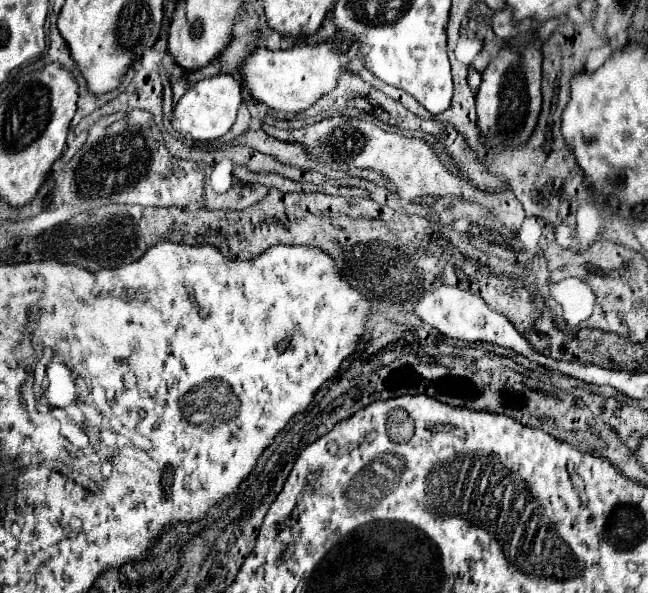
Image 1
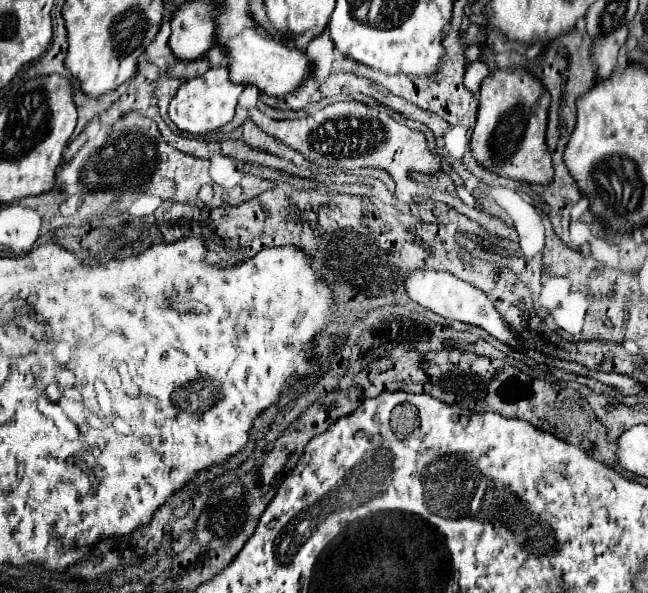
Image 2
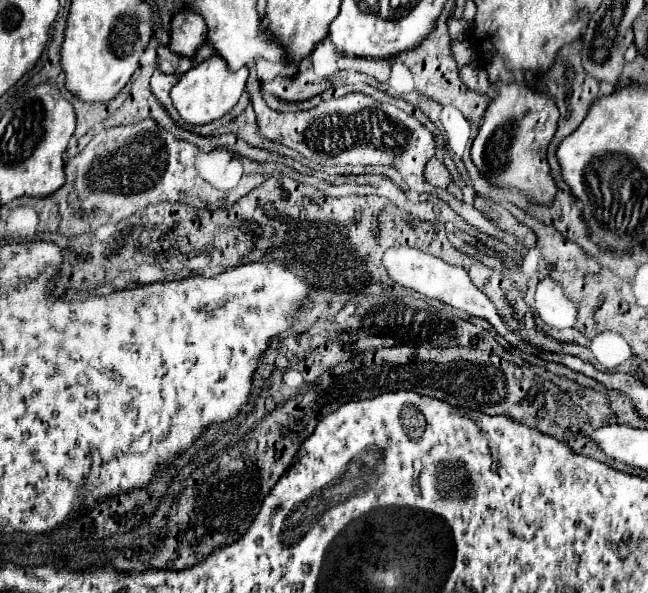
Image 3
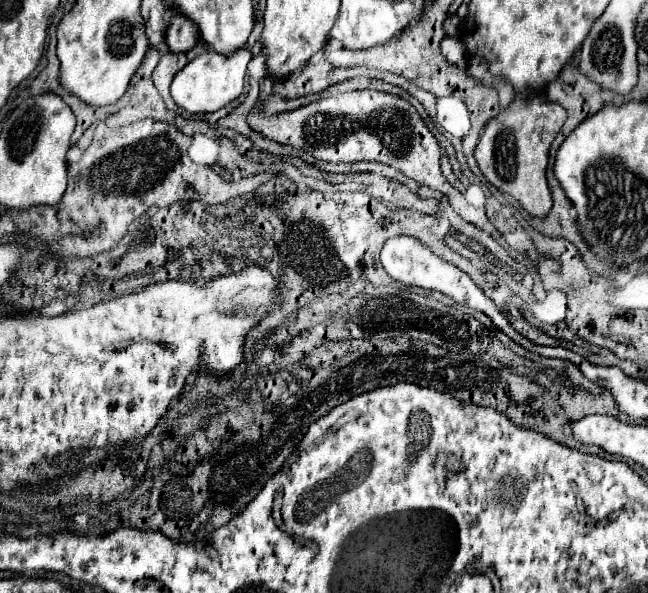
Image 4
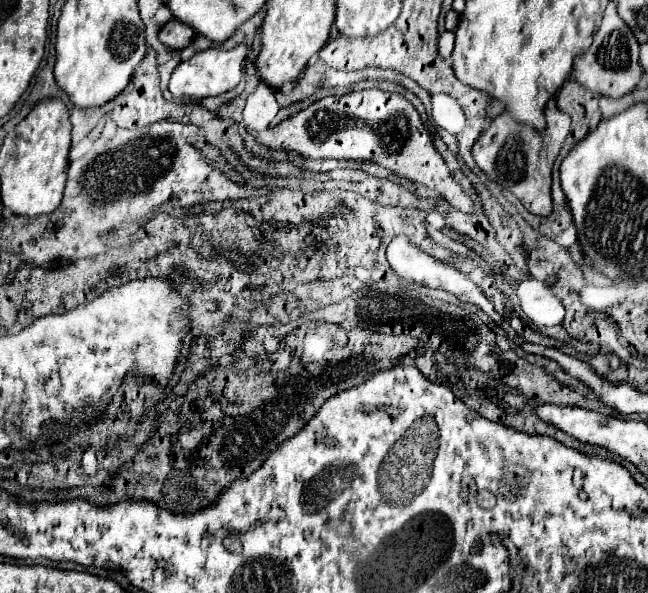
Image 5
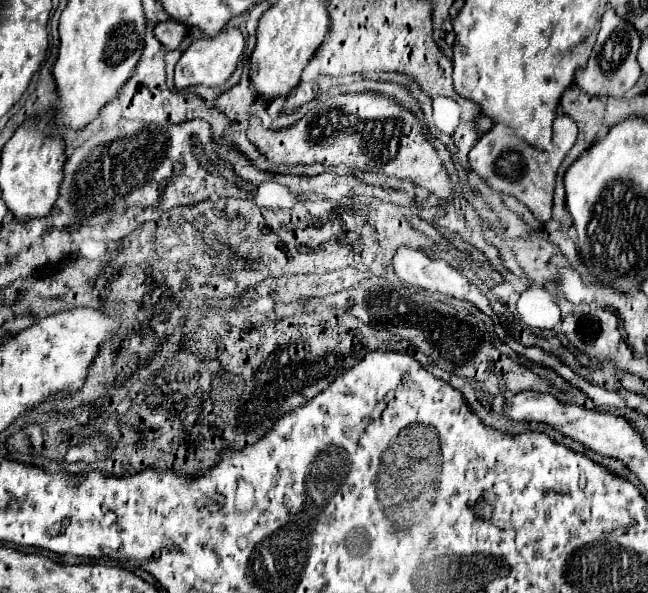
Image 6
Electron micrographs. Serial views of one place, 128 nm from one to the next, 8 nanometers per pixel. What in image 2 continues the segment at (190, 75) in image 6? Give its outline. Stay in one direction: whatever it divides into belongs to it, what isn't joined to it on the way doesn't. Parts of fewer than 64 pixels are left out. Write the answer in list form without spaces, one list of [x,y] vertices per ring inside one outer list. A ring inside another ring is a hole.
[[[212,66],[202,76],[196,76],[192,80],[180,84],[180,88],[168,108],[170,120],[182,132],[188,132],[188,134],[206,134],[206,132],[218,130],[234,118],[234,110],[236,110],[236,102],[238,102],[240,92],[242,92],[242,84],[230,82],[228,68]]]

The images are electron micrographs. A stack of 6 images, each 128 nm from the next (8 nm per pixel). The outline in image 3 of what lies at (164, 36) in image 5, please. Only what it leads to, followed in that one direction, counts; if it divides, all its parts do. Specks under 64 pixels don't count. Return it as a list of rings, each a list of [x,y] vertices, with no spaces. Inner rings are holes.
[[[184,10],[178,12],[172,18],[170,24],[170,42],[168,48],[172,46],[172,52],[192,58],[194,52],[204,44],[206,40],[206,22],[200,14],[192,12],[192,10]]]

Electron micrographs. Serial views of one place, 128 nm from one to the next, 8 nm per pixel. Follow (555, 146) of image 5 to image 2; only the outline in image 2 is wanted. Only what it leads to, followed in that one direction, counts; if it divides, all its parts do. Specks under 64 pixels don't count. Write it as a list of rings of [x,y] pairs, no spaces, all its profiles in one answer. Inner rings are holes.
[[[526,70],[492,72],[480,88],[478,120],[470,142],[476,162],[498,176],[548,186],[554,180],[554,168],[546,146],[548,108],[548,90]]]

